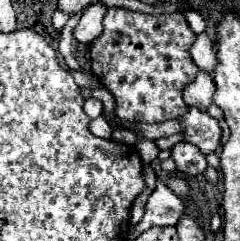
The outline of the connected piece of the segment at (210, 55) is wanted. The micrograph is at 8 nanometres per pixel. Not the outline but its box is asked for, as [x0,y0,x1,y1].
[190,33,216,73]

